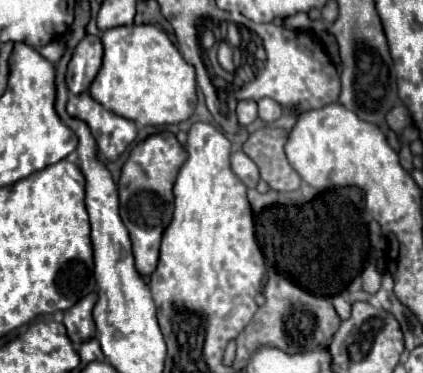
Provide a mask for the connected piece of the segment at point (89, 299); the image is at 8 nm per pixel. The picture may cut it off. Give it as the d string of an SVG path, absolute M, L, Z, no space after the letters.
M89 294L83 300L79 300L79 304L75 304L73 308L69 308L65 312L63 324L67 328L67 336L77 346L95 336L95 324L91 318L91 310L95 306L95 300L97 300L97 296Z

